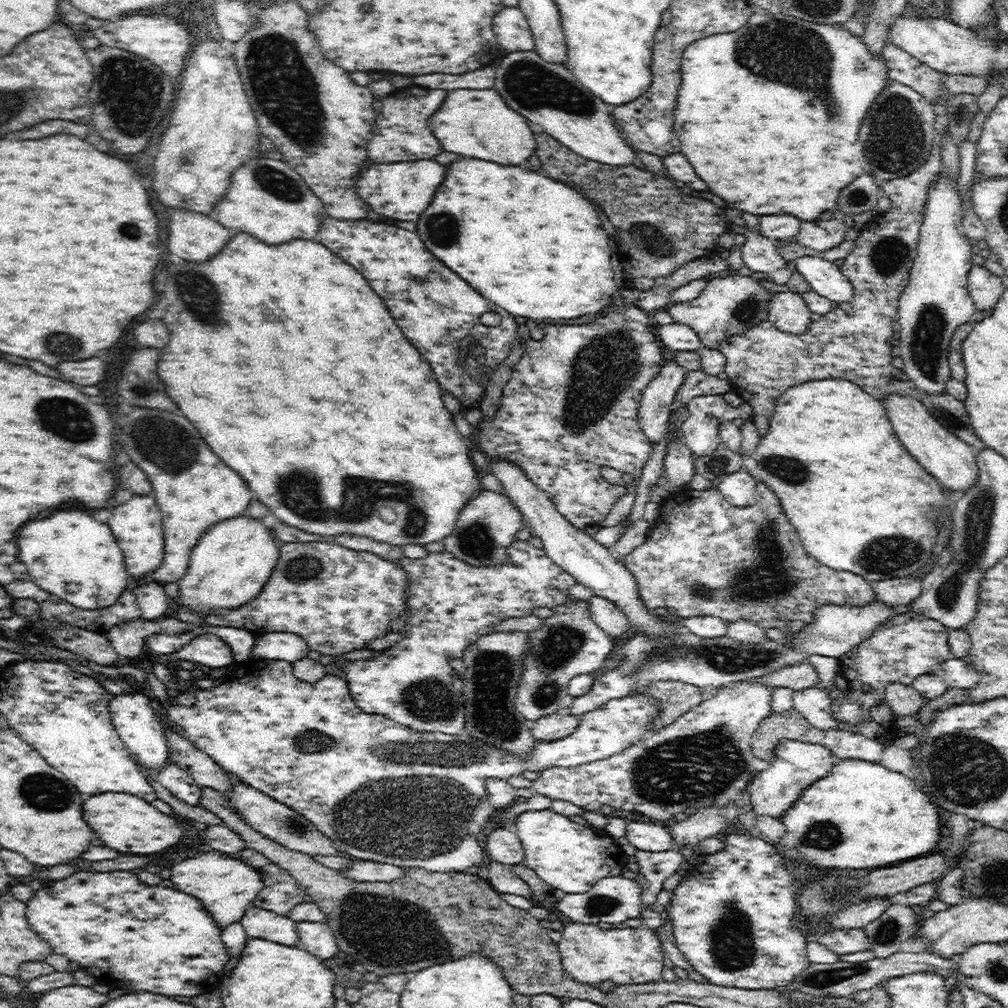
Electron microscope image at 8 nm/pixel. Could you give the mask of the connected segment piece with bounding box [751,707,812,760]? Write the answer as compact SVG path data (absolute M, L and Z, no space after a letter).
M794 708L770 715L759 724L756 732L752 734L751 747L754 756L762 760L770 760L778 742L784 739L803 740L804 734L811 730L811 724Z

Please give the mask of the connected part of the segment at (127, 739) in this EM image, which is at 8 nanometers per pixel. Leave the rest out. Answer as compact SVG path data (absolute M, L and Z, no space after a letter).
M121 693L113 695L110 704L111 721L114 728L118 730L120 740L128 746L133 757L146 769L153 769L157 772L166 766L169 758L165 728L156 719L156 714L150 706L150 699L143 693Z

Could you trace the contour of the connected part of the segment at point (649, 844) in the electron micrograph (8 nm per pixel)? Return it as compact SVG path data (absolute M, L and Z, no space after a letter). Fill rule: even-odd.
M630 821L626 824L626 837L637 850L664 852L674 845L669 827L657 823Z

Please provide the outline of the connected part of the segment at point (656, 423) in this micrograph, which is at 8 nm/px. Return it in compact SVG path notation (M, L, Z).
M672 359L661 367L661 371L642 393L637 411L638 424L652 446L671 430L671 406L686 374L685 368L676 364L676 359Z

